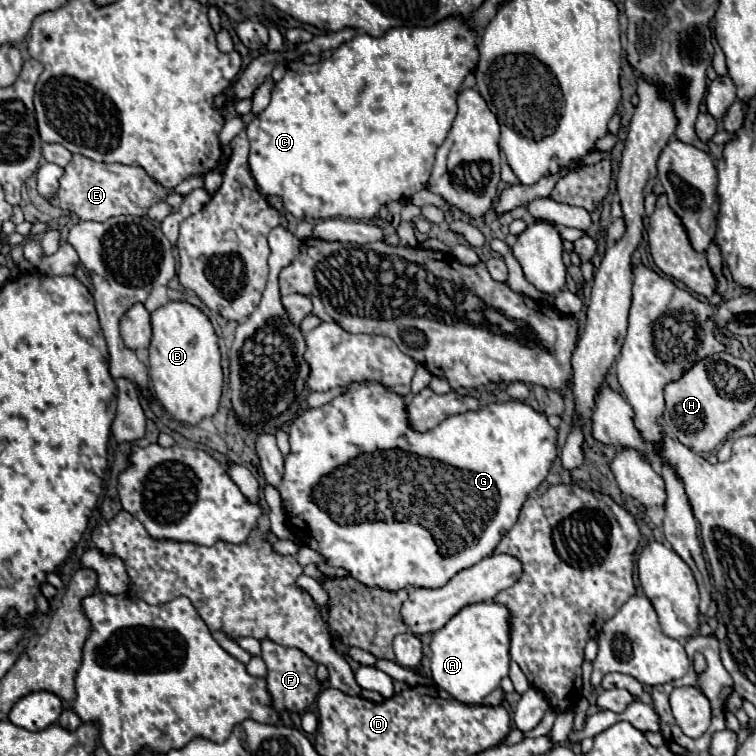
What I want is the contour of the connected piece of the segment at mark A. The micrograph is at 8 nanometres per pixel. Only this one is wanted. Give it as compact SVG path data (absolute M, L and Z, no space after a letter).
M490 601L464 607L432 637L430 669L434 683L460 703L480 705L508 675L508 643L508 609L504 605Z

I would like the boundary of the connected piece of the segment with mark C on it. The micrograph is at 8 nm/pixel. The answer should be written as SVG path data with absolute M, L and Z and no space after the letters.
M452 15L448 19L442 19L440 23L432 27L394 27L388 29L382 37L372 37L368 33L356 35L350 43L340 45L330 59L306 65L300 61L292 61L286 65L286 75L274 85L272 89L272 101L270 105L260 113L254 115L252 121L246 125L246 135L250 141L250 157L248 167L256 181L256 187L260 195L264 197L280 197L284 211L292 213L298 219L330 219L330 217L342 217L342 219L374 219L378 215L378 209L390 201L406 201L416 191L424 189L434 165L434 153L444 143L448 135L448 127L452 125L452 119L456 117L456 97L462 87L464 77L476 69L480 55L476 49L476 31L466 25L466 19L460 15Z

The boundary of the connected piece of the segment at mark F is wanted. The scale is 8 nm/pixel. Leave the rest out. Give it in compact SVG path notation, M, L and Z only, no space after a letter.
M268 639L262 641L262 659L268 667L266 687L272 699L272 709L276 709L278 713L292 711L302 715L314 703L318 691L322 689L322 685L316 681L316 663L308 659L308 655L304 655L300 649L282 647Z

